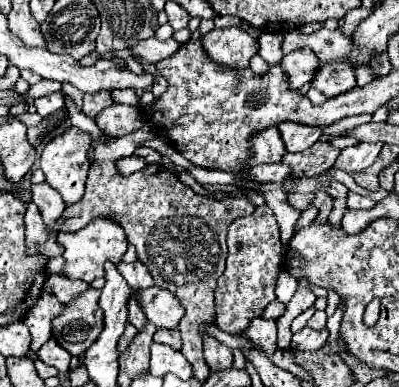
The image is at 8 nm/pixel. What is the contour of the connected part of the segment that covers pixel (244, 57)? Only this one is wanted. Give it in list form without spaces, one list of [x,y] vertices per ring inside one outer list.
[[[214,28],[202,36],[204,50],[212,60],[232,68],[248,68],[248,62],[258,54],[258,40],[240,28]]]

